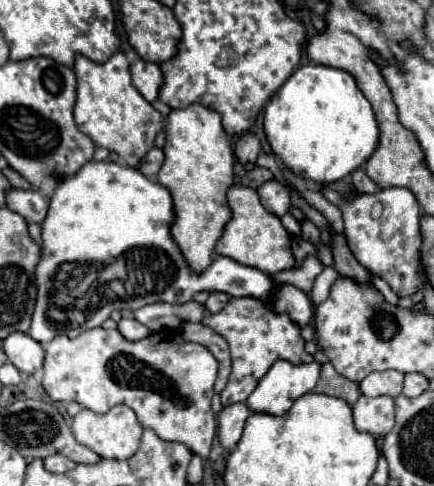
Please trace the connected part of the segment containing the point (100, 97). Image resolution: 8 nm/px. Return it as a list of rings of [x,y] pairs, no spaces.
[[[115,52],[107,62],[95,64],[85,56],[77,56],[73,64],[77,76],[77,102],[75,124],[87,134],[95,146],[117,152],[129,166],[139,166],[141,158],[155,146],[153,140],[163,128],[163,116],[135,90],[131,84],[129,62],[123,52]]]

